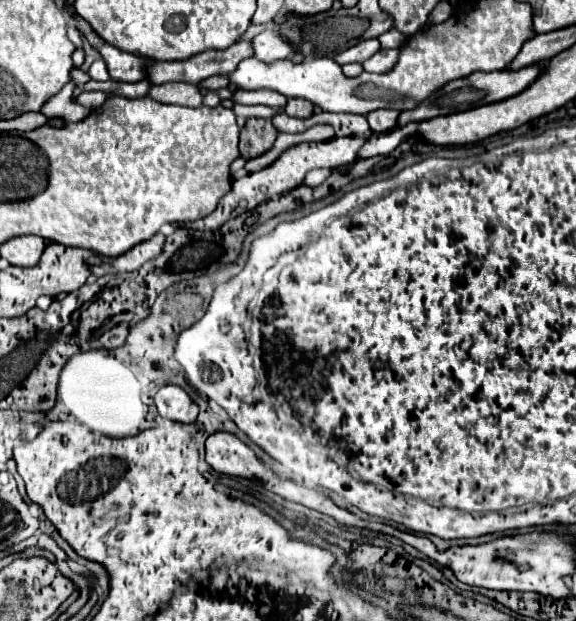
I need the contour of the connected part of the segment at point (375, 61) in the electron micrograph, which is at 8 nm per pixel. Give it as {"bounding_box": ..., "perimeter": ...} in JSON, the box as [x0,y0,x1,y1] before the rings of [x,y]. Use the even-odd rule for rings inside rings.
{"bounding_box":[361,49,399,73],"perimeter":[[[379,49],[373,57],[369,57],[361,63],[363,71],[387,73],[397,63],[397,53],[399,53],[399,49]]]}

